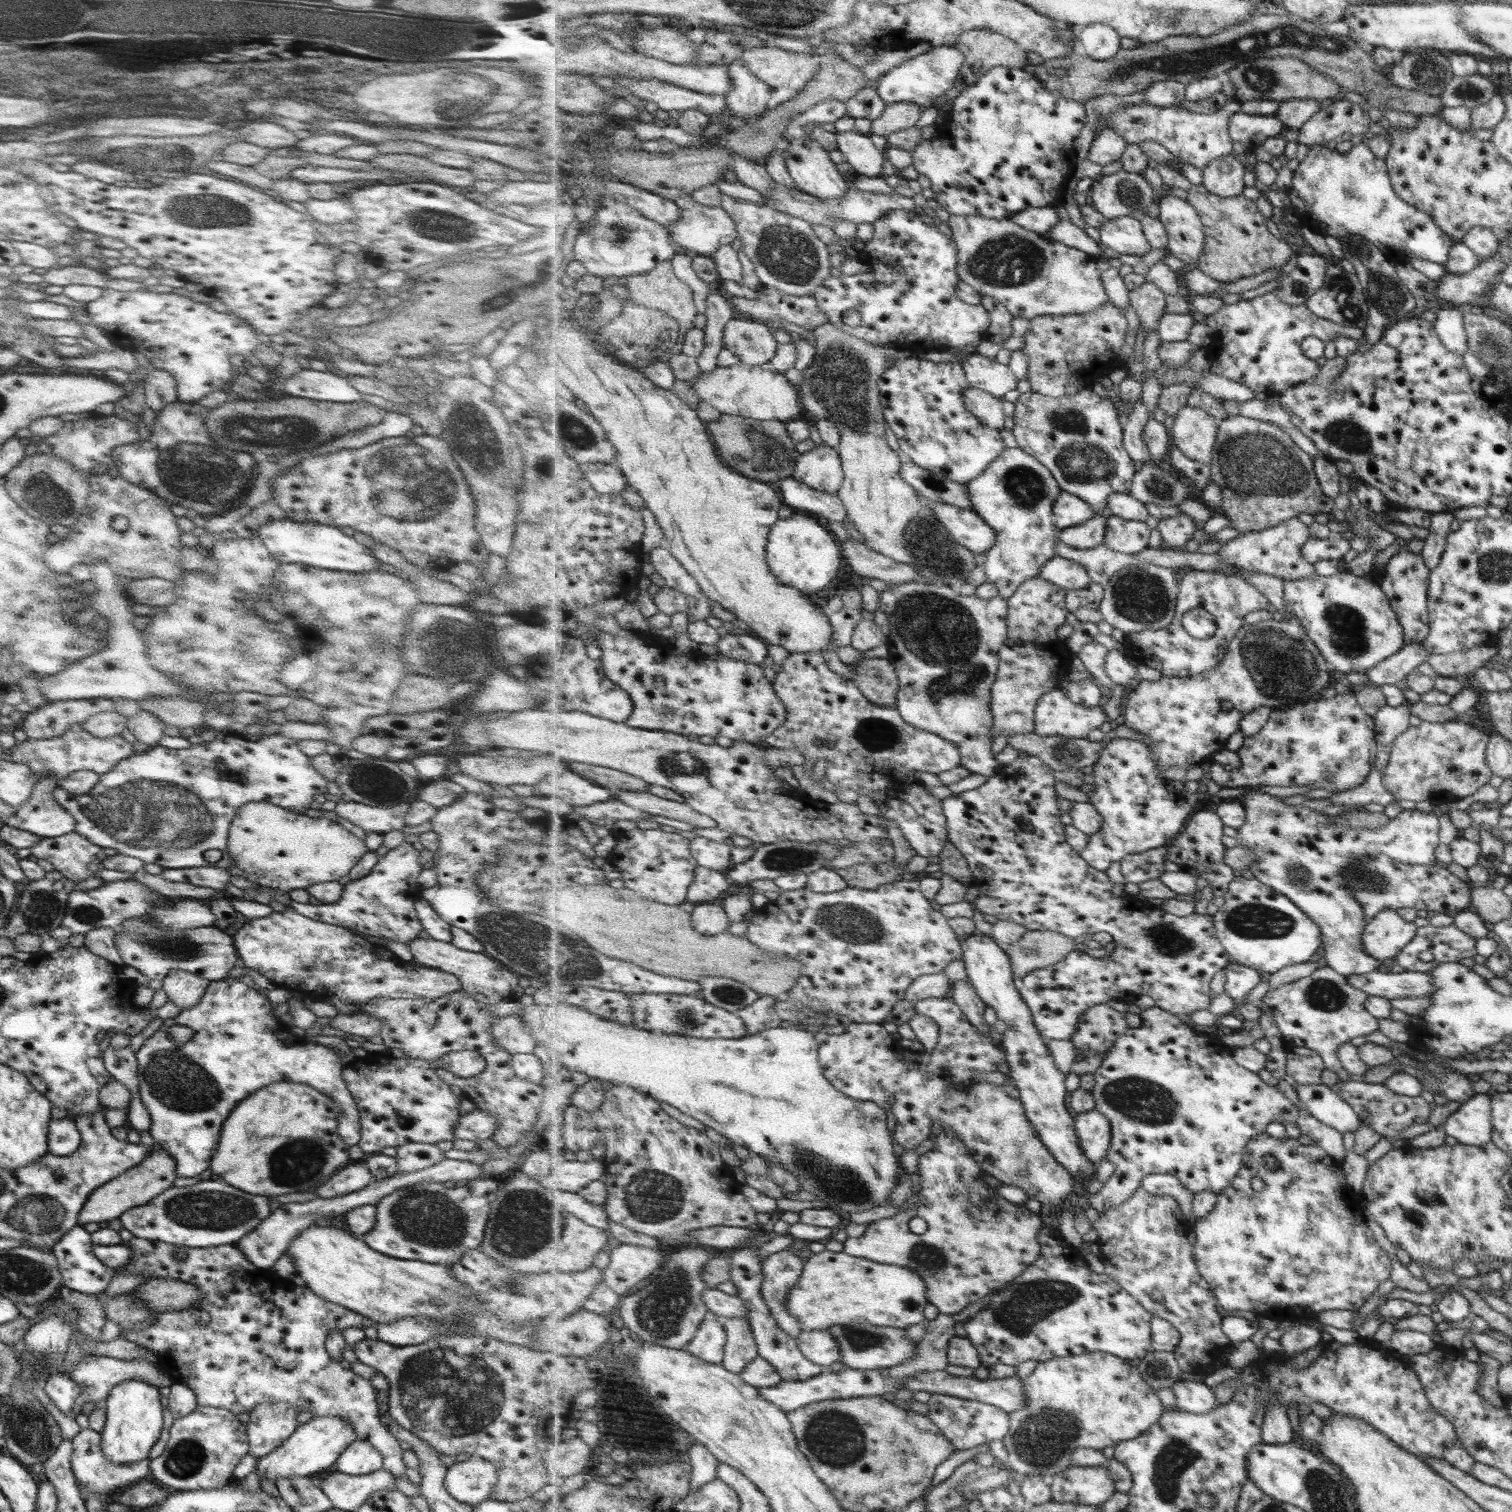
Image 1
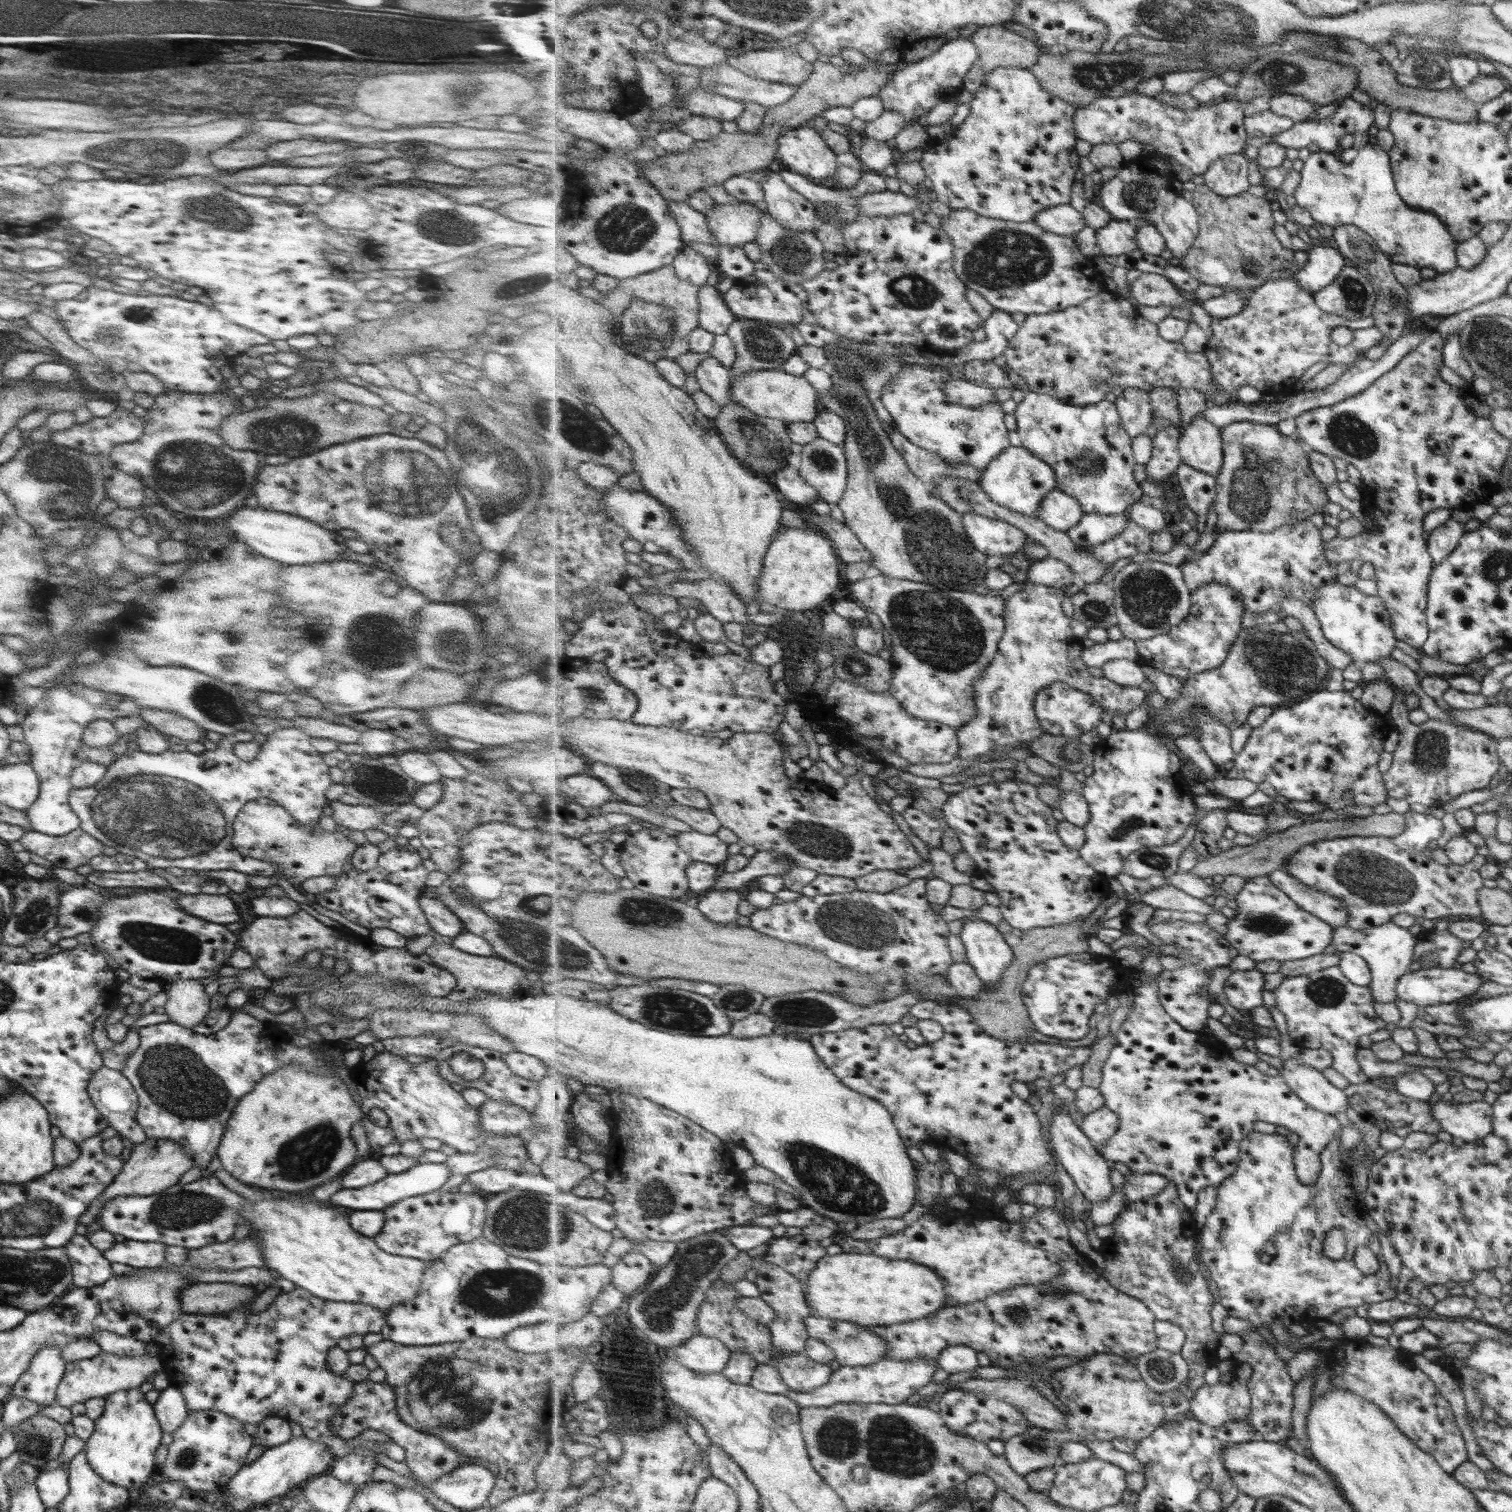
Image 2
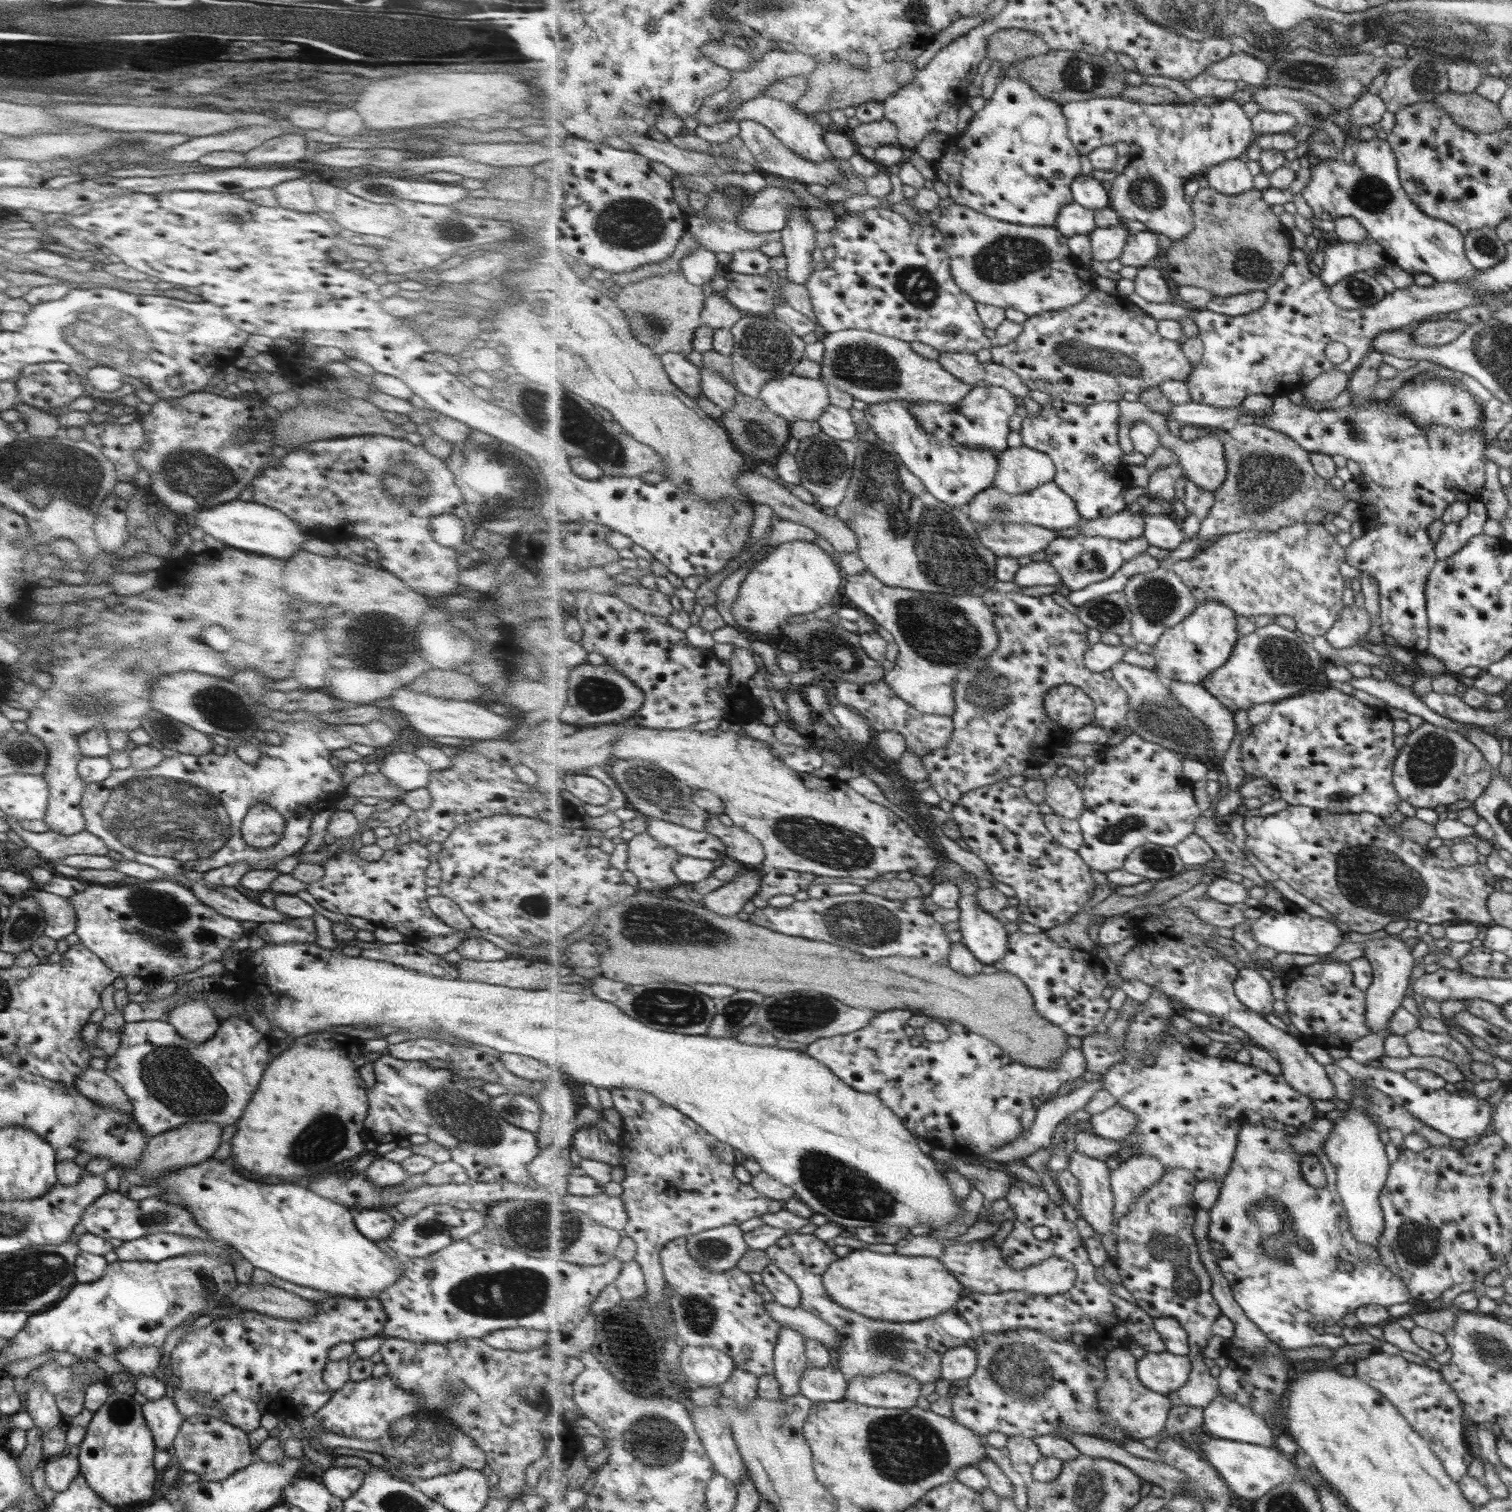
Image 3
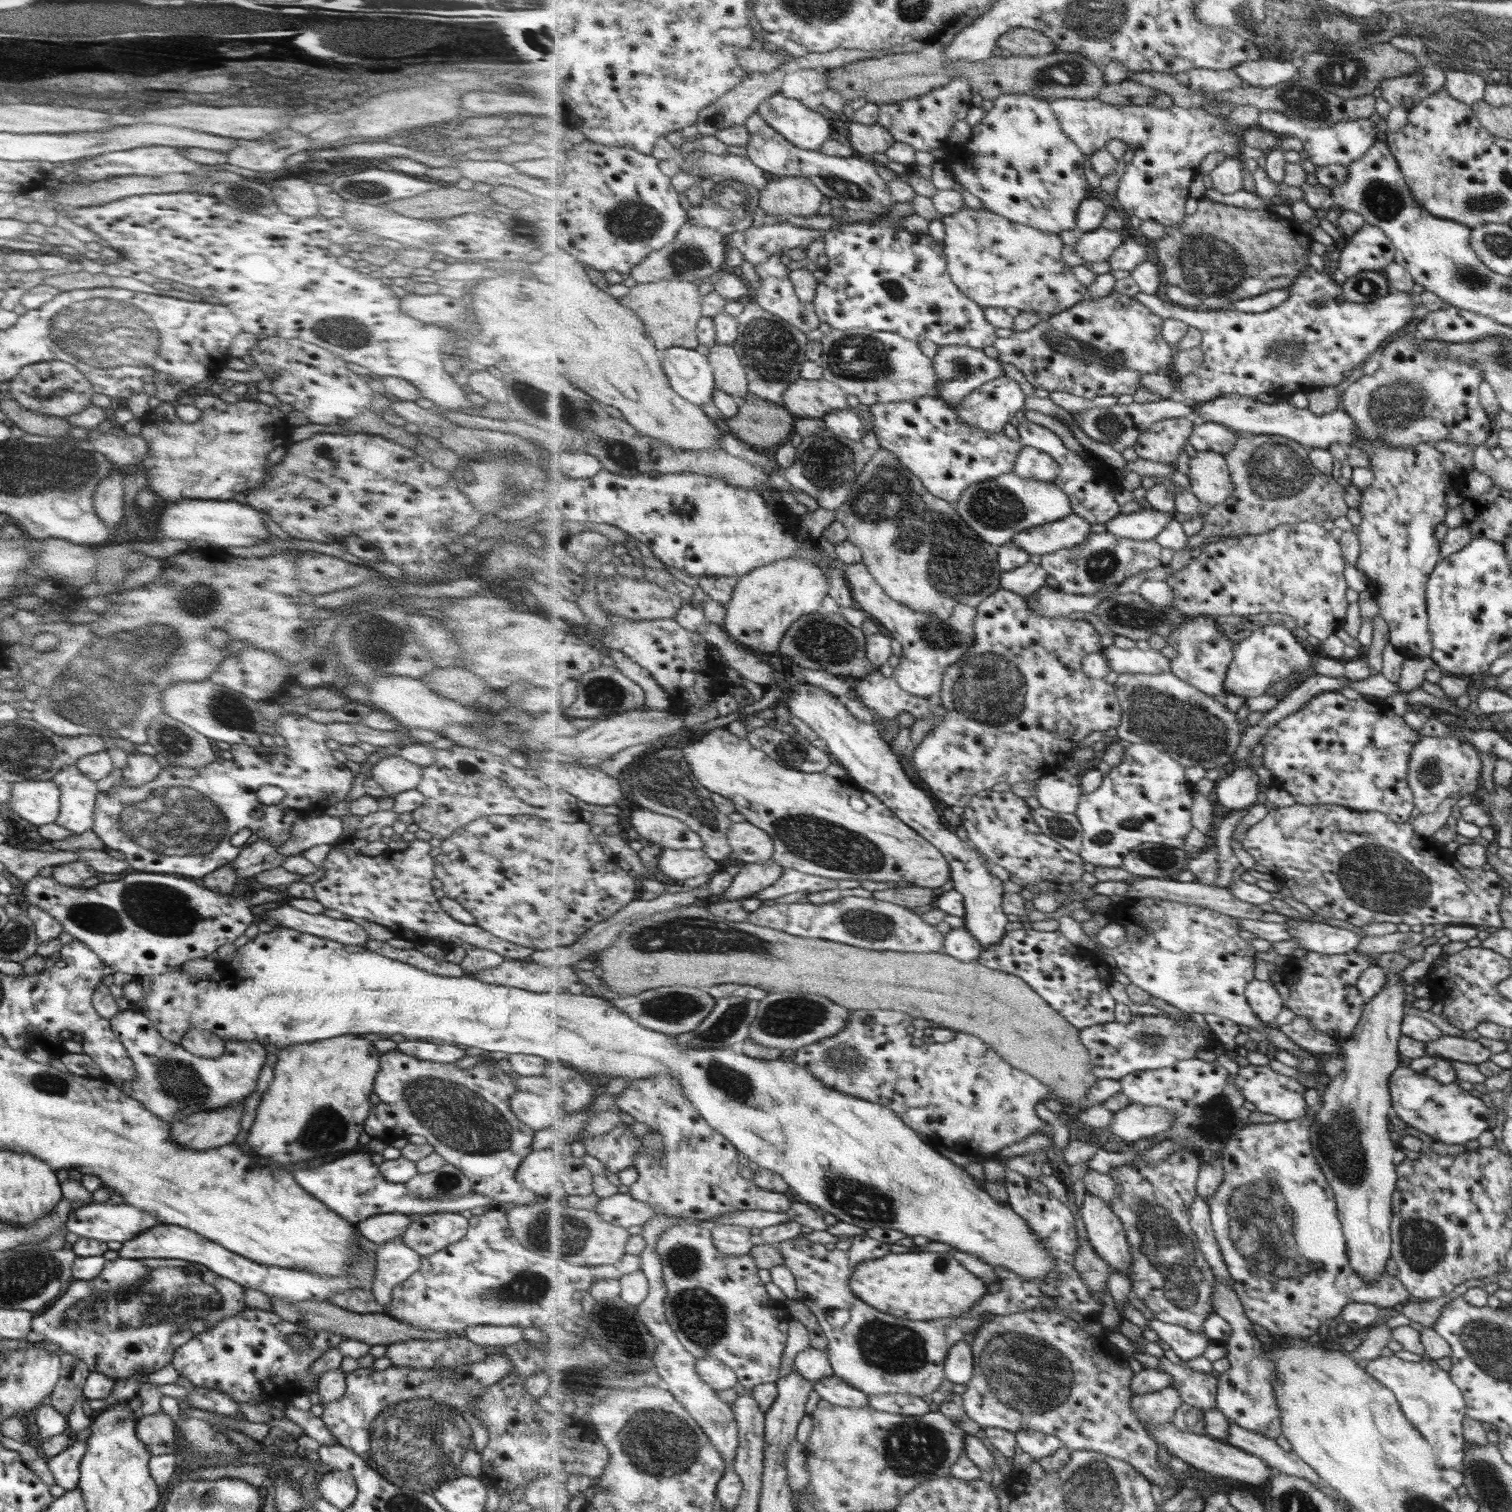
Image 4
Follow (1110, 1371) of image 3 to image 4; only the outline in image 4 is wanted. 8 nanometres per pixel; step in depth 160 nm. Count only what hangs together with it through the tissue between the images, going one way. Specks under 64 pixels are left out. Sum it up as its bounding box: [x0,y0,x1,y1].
[1132,1386,1184,1428]

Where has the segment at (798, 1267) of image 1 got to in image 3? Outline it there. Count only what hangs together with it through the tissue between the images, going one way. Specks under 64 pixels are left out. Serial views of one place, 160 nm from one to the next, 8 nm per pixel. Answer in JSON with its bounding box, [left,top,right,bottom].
[762,1263,808,1398]

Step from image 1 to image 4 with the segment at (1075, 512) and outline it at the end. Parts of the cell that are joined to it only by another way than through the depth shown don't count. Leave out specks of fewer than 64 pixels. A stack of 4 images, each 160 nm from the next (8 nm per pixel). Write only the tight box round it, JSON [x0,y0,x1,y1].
[952,471,1074,547]

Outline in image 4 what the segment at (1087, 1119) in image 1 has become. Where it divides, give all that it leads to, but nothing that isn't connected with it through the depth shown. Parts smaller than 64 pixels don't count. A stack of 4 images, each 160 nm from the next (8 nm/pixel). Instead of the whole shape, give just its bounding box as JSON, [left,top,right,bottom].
[1109,1103,1175,1146]

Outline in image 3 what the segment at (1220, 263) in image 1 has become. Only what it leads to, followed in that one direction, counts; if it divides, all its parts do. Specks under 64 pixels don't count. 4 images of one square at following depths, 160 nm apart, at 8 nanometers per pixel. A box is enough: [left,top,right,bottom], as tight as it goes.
[1165,187,1295,297]

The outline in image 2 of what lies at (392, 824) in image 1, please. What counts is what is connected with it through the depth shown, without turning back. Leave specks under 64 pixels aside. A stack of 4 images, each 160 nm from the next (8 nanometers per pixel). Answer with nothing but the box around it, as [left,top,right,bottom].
[328,800,384,831]

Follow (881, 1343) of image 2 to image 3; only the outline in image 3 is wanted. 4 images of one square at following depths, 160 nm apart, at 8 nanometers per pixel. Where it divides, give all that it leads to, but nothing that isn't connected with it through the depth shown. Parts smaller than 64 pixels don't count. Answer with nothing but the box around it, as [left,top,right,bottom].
[766,1300,841,1353]

